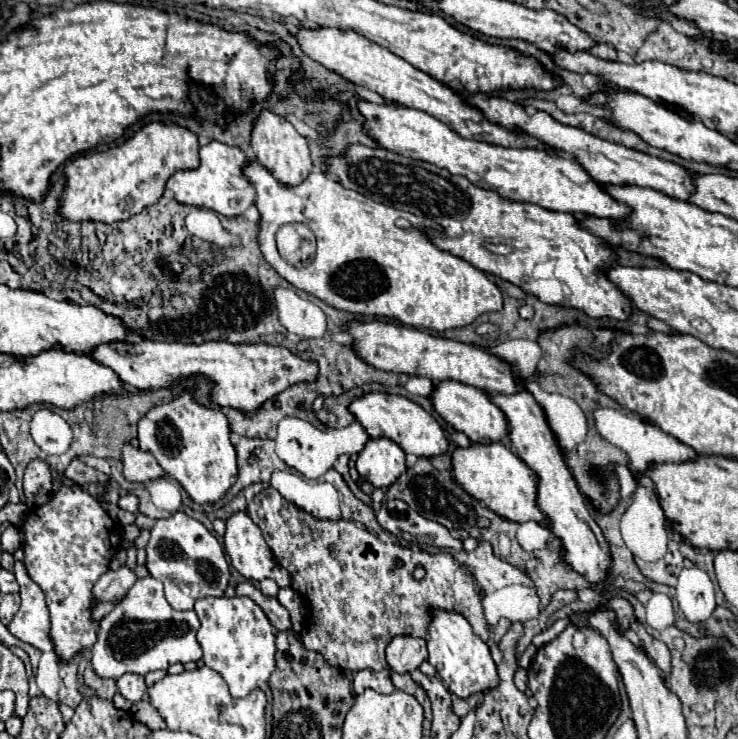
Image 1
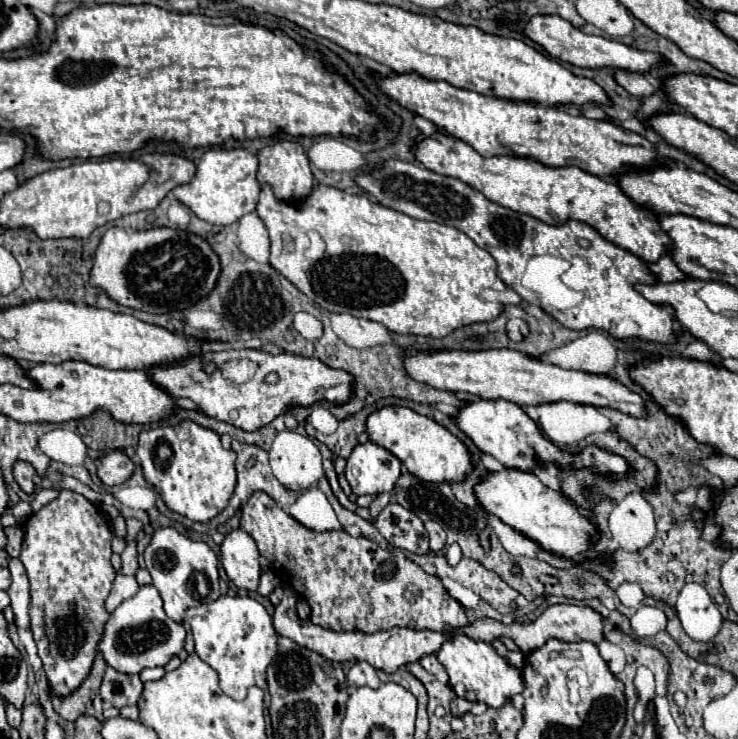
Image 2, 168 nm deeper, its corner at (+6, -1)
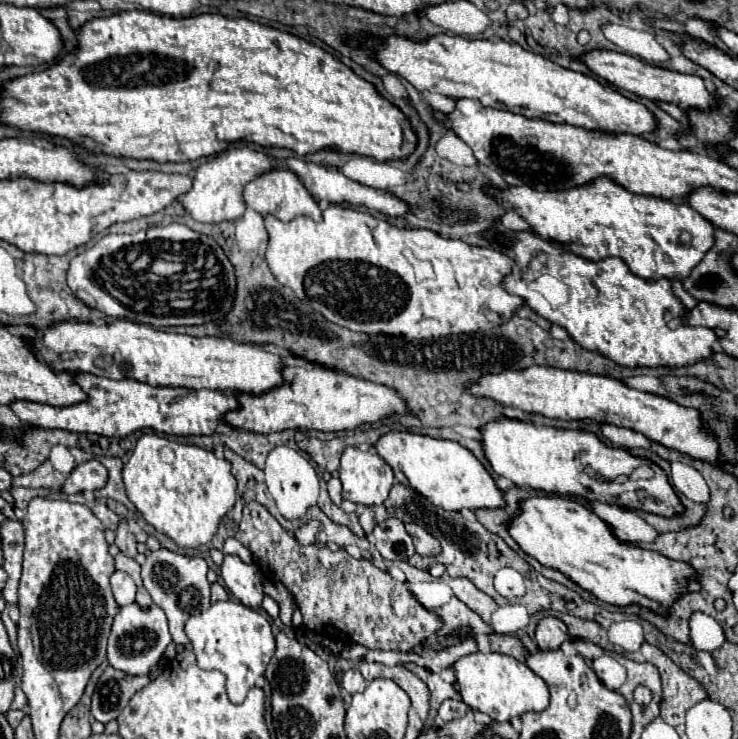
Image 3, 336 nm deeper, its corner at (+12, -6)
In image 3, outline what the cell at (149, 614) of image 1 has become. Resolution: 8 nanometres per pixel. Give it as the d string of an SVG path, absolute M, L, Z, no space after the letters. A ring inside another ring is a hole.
M132 602L122 606L114 616L112 632L108 636L108 662L110 666L126 672L128 676L146 676L150 668L154 668L160 662L170 642L172 638L162 608L156 604L152 604L150 608L142 608L136 602Z

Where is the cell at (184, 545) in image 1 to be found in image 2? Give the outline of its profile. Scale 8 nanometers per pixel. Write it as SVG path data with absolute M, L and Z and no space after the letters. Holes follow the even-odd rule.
M160 527L154 531L152 541L144 551L144 561L148 573L152 575L152 585L164 599L166 615L176 623L184 621L186 609L210 603L220 597L216 553L206 543L190 541L188 537L180 535L174 527Z

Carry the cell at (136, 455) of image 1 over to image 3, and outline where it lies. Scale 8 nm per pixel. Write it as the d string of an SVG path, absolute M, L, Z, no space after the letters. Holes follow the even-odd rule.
M88 460L84 464L78 464L70 478L66 480L62 492L66 494L76 494L76 492L94 492L104 488L108 482L108 470L104 464L100 464L98 460Z

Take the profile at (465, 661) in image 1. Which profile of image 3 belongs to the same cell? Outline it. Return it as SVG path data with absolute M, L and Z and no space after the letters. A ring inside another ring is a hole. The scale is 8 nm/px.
M476 652L458 658L454 664L456 684L460 686L462 702L468 704L472 710L480 710L488 714L496 722L506 722L512 716L522 716L528 710L544 710L548 706L548 688L542 678L538 678L524 662L500 654L500 652Z

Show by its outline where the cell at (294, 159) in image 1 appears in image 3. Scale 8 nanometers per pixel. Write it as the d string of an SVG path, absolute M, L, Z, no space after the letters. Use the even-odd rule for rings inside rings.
M270 168L268 172L264 172L262 176L258 176L256 180L248 182L244 186L244 202L254 208L260 214L272 214L282 222L290 222L296 216L308 216L316 222L322 220L322 210L318 208L316 200L312 198L312 194L306 190L304 182L288 168Z

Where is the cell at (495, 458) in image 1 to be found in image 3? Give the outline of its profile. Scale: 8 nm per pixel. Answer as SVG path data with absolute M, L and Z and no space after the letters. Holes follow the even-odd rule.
M558 494L520 500L518 514L506 520L506 528L528 556L536 558L542 566L562 572L608 604L640 604L666 614L668 606L686 592L684 584L696 578L694 570L684 562L674 562L658 552L618 542L604 520L578 500Z

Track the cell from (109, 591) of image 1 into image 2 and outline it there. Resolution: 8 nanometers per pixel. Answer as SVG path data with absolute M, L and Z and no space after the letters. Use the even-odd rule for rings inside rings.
M128 541L126 549L122 551L122 569L124 575L134 575L138 571L138 553L136 553L136 541Z

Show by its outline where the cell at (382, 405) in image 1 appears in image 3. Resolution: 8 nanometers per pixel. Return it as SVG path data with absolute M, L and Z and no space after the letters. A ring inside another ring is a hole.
M390 430L374 444L376 452L390 464L394 476L426 496L432 504L444 510L474 510L474 508L498 508L504 506L502 492L496 488L492 476L476 460L476 456L452 440L438 440L424 434L406 430Z

